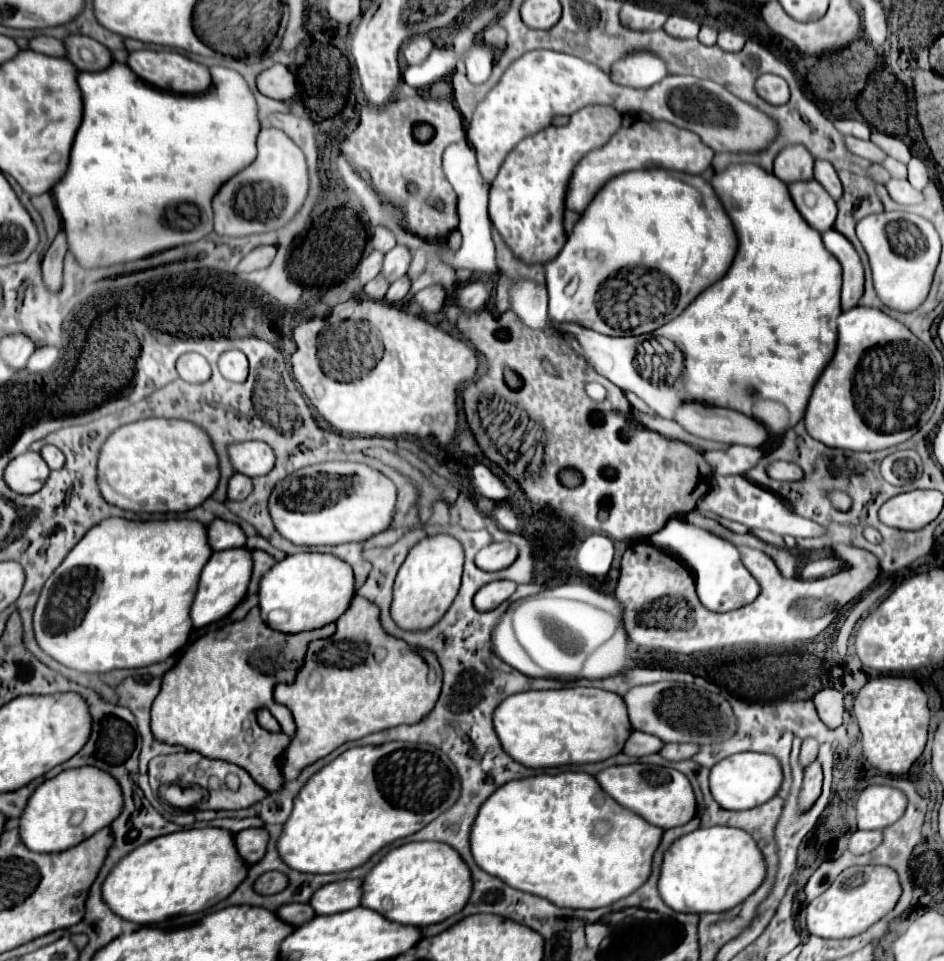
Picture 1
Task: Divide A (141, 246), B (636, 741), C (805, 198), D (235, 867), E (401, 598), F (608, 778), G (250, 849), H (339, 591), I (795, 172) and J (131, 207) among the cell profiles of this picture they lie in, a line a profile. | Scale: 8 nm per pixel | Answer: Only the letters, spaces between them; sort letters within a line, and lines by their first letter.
A J
B
C
D
E
F
G
H
I

